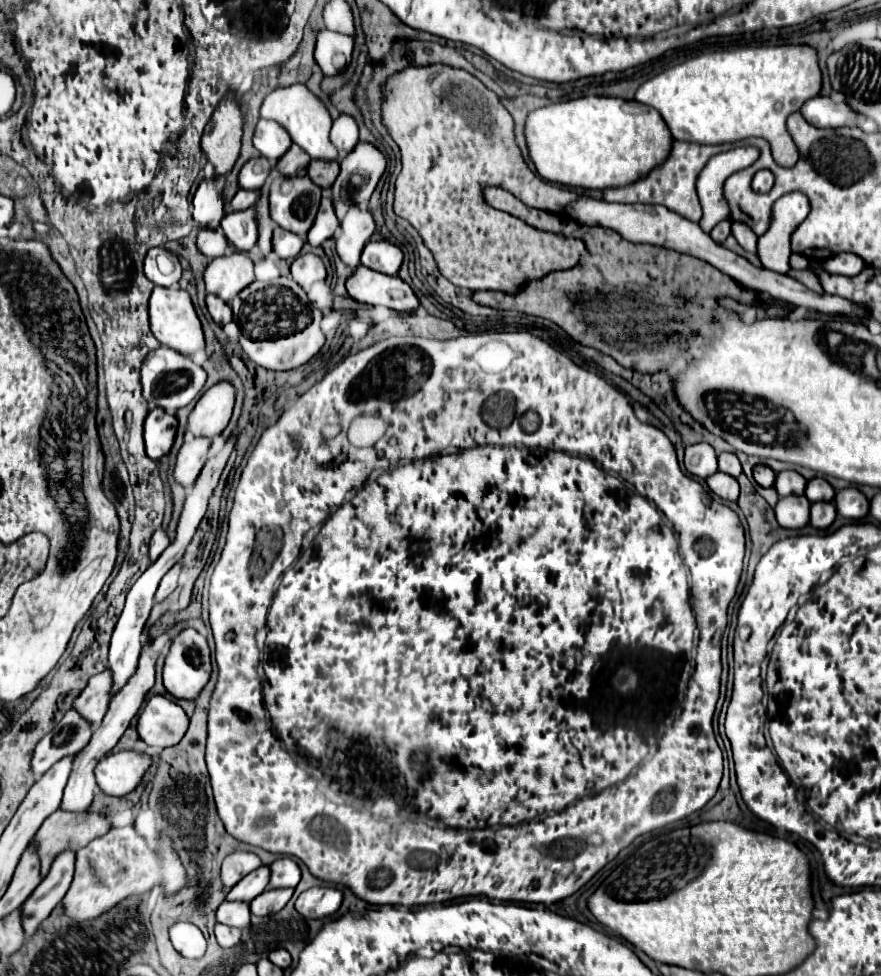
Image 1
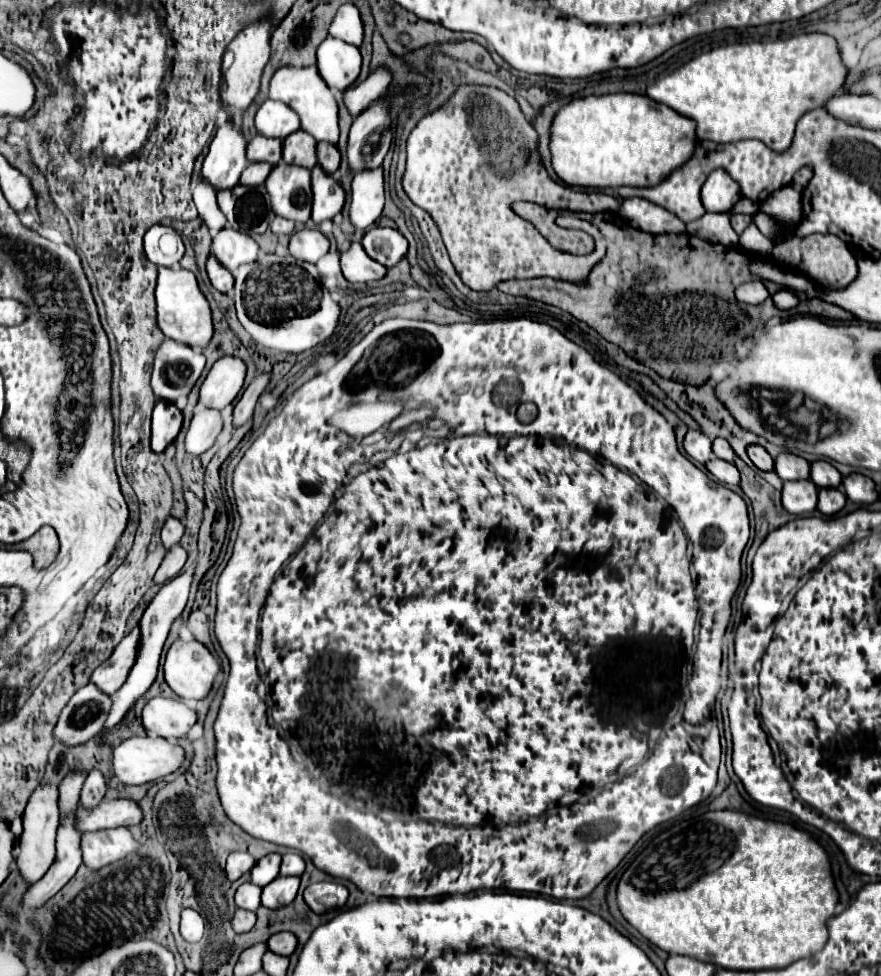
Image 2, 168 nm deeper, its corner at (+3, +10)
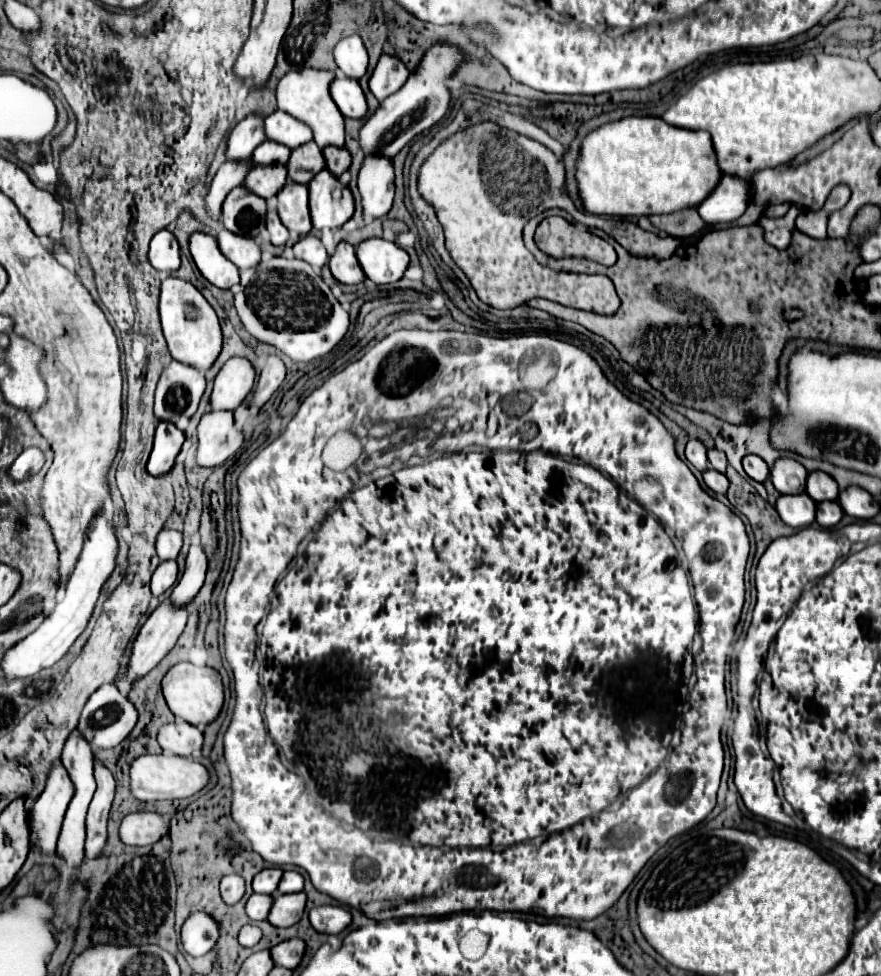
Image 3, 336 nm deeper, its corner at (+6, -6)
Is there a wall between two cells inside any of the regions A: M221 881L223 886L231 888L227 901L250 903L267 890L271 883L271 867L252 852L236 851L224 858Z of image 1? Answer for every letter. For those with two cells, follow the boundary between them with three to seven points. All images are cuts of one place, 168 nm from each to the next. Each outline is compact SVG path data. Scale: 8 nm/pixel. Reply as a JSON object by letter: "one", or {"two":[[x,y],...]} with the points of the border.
{"A":{"two":[[264,864],[244,875],[231,888]]}}

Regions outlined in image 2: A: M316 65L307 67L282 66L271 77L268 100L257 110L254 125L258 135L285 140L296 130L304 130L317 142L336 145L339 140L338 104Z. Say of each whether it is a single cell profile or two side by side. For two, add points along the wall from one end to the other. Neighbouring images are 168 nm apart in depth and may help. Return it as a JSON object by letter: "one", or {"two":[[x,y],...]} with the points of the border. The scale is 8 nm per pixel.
{"A":{"two":[[268,99],[277,99],[286,103],[298,117],[300,128]]}}

